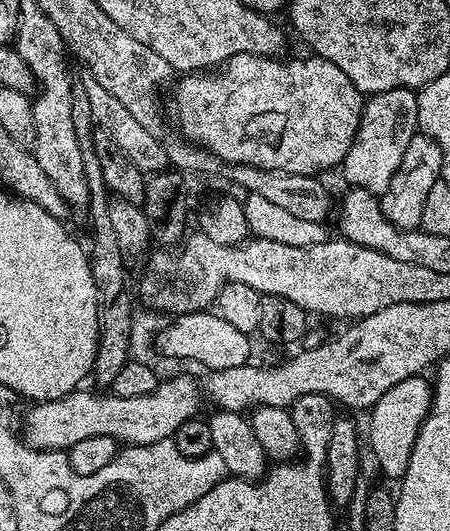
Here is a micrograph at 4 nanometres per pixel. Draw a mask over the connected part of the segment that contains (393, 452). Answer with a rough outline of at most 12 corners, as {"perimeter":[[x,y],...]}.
{"perimeter":[[423,374],[390,385],[370,408],[384,479],[410,465],[434,387]]}

